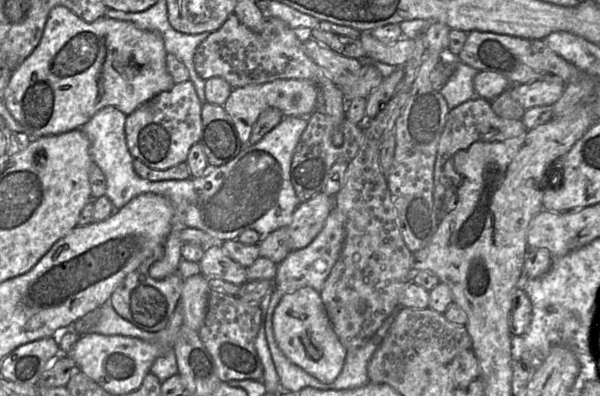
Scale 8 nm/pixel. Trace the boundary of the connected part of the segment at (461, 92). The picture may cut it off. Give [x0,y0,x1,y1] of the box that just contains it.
[439,53,479,109]

